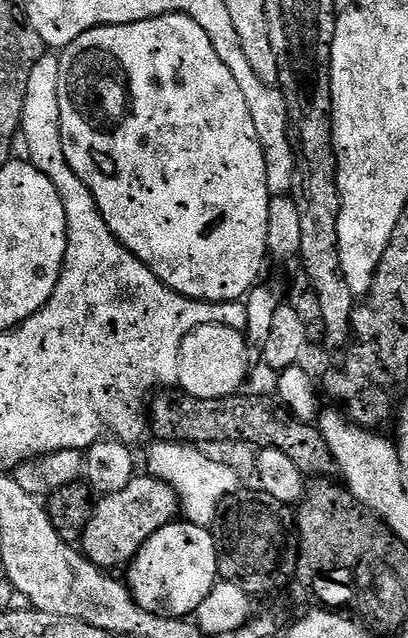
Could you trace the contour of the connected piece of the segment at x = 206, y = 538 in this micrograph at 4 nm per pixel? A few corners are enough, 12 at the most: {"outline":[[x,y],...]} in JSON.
{"outline":[[173,522],[127,569],[136,602],[188,618],[216,587],[222,548]]}

